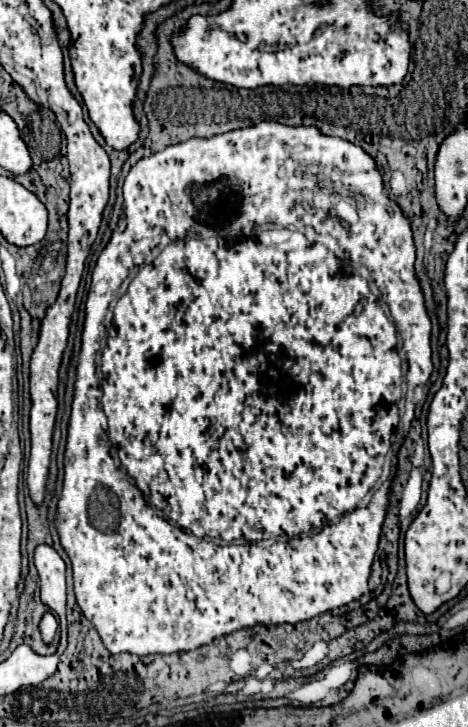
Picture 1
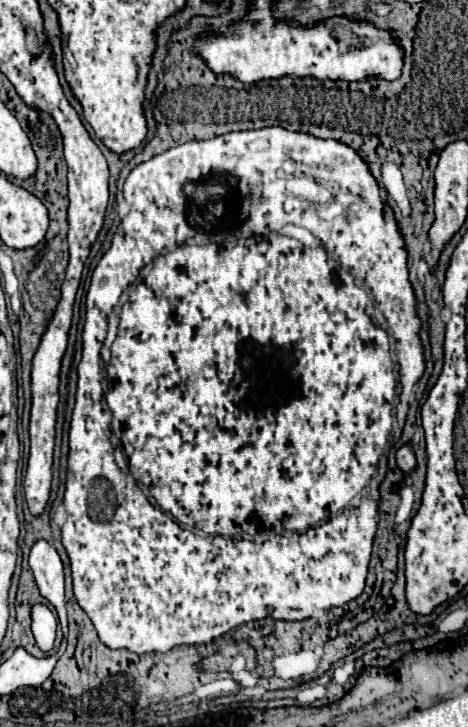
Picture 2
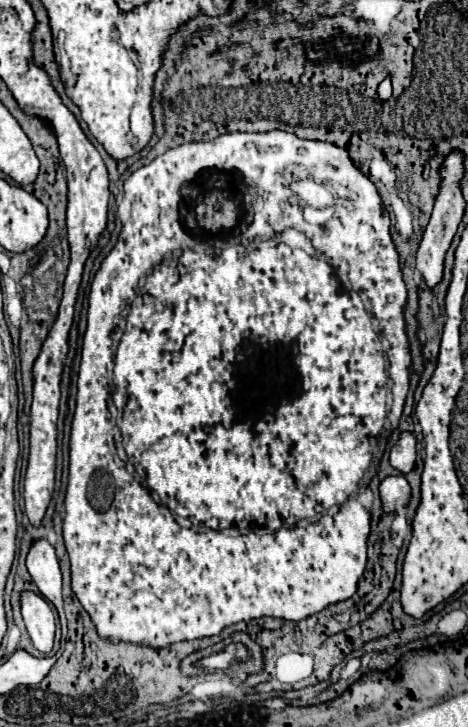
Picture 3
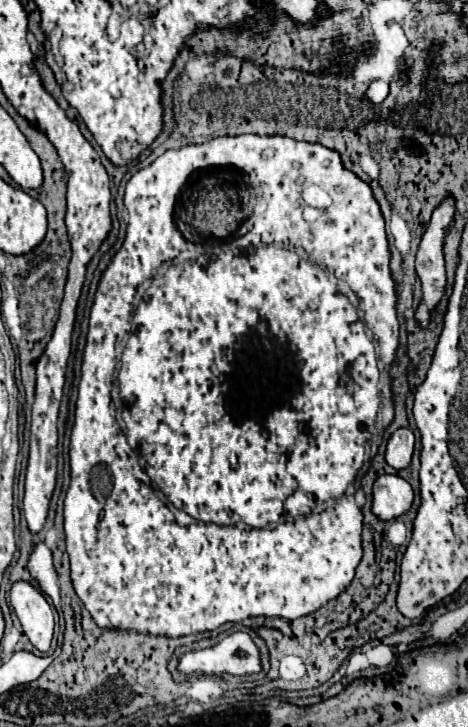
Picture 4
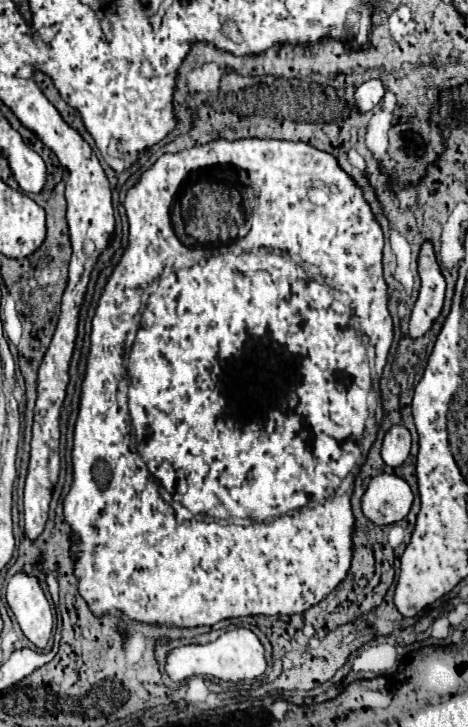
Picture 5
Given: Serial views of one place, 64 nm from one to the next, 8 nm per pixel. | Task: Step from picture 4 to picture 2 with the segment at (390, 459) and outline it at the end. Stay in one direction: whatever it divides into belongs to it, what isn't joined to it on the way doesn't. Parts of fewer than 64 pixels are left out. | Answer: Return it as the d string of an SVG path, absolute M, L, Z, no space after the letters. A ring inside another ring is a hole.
M406 444L402 446L398 452L396 452L396 460L398 460L398 466L404 470L404 474L410 474L414 464L416 464L416 458L414 458L414 452L412 452L412 446Z

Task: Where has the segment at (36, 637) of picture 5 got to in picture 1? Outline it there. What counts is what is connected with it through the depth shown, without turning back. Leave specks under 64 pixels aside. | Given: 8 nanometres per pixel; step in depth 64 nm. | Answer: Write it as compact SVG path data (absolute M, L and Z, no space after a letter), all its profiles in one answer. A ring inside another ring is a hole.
M44 614L42 622L40 622L40 632L42 632L42 640L44 640L46 644L48 644L48 642L52 642L56 628L58 628L56 618L54 618L52 614Z

